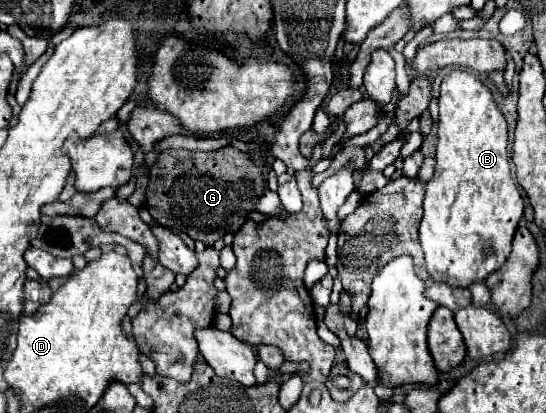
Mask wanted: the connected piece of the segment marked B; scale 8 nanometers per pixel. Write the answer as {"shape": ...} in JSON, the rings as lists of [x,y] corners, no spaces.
{"shape":[[[452,70],[444,80],[442,80],[442,90],[440,90],[440,98],[438,98],[438,106],[440,106],[440,122],[438,122],[438,142],[436,142],[436,166],[434,166],[434,176],[426,182],[426,196],[424,196],[424,218],[420,222],[420,244],[426,256],[426,268],[428,274],[436,280],[442,282],[442,276],[450,276],[454,278],[458,284],[450,284],[456,288],[470,288],[474,282],[484,282],[486,276],[494,270],[498,270],[498,266],[504,264],[504,260],[510,254],[510,244],[514,238],[514,232],[518,228],[518,222],[522,218],[524,212],[524,204],[522,204],[522,196],[520,196],[520,188],[512,176],[512,166],[510,166],[510,156],[508,156],[508,130],[506,130],[506,118],[504,114],[498,110],[492,92],[470,72],[466,70]]]}

